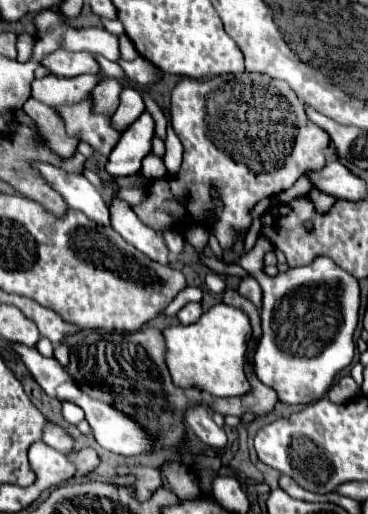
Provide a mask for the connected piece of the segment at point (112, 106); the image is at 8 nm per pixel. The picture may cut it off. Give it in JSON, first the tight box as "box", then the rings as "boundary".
{"box":[92,78,122,114],"boundary":[[[102,78],[98,86],[92,90],[94,96],[94,110],[114,114],[118,106],[118,96],[120,96],[122,84],[114,78]]]}

